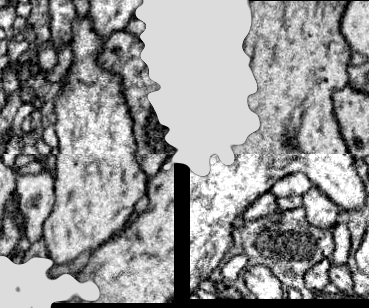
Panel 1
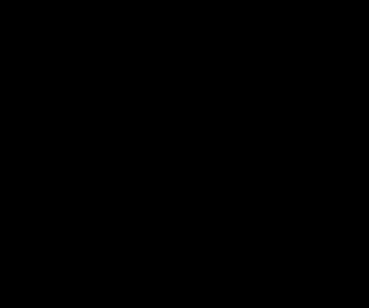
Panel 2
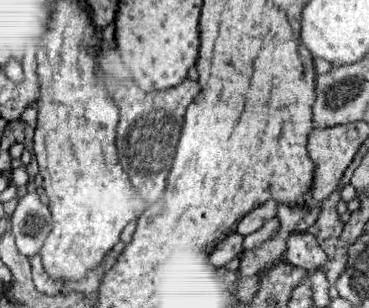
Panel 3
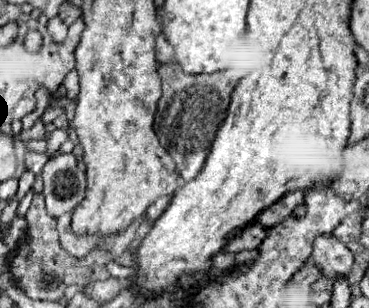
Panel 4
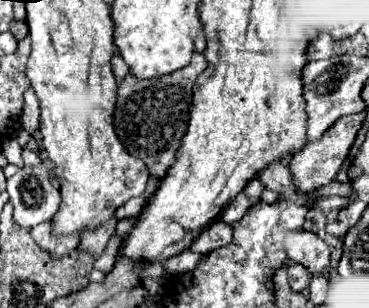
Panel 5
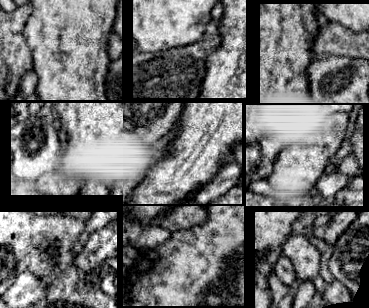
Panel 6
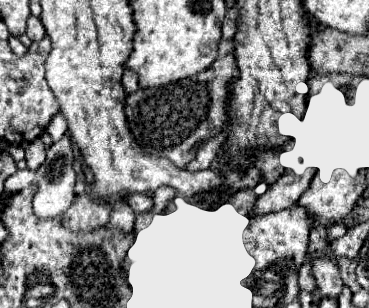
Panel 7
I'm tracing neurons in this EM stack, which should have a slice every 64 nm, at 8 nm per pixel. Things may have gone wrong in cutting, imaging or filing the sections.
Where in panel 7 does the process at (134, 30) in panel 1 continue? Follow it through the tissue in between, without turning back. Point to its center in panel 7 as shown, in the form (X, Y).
(130, 80)

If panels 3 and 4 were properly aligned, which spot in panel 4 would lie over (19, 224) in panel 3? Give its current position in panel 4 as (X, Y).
(51, 187)

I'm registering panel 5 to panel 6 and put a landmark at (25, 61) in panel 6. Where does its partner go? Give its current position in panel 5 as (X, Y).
(27, 101)

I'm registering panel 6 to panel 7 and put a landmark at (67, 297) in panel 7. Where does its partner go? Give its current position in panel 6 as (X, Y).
(27, 274)

